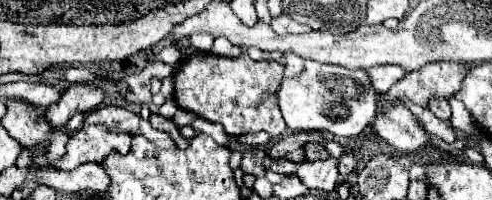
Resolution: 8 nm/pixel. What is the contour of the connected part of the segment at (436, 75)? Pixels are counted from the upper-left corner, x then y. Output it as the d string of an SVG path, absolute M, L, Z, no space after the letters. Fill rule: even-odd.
M438 61L428 63L416 71L410 71L400 79L388 93L381 95L382 105L398 103L400 97L410 99L420 107L428 107L432 97L452 97L460 91L470 65L458 61Z

